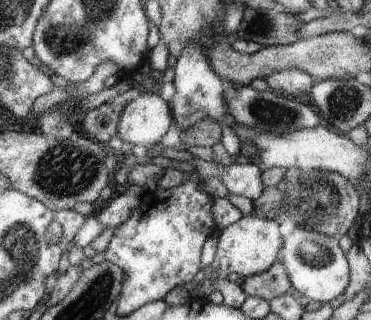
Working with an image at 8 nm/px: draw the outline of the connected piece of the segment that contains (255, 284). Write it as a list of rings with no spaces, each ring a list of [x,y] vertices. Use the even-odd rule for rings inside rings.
[[[276,262],[270,266],[270,270],[252,277],[247,277],[242,281],[242,290],[247,297],[258,297],[268,302],[282,294],[293,292],[293,284],[285,264]]]

